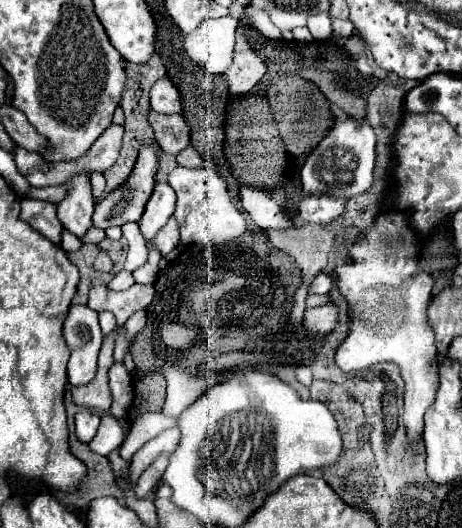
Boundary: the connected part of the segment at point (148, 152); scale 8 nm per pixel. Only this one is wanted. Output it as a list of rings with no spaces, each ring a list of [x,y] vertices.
[[[143,144],[139,150],[139,156],[135,160],[135,166],[129,174],[129,178],[125,180],[125,184],[121,184],[119,188],[115,188],[113,192],[109,192],[103,200],[99,200],[95,204],[95,214],[93,214],[93,226],[97,228],[111,228],[111,226],[123,226],[127,222],[139,222],[141,214],[145,210],[147,200],[151,198],[151,192],[155,188],[155,176],[159,172],[159,156],[153,144]]]

